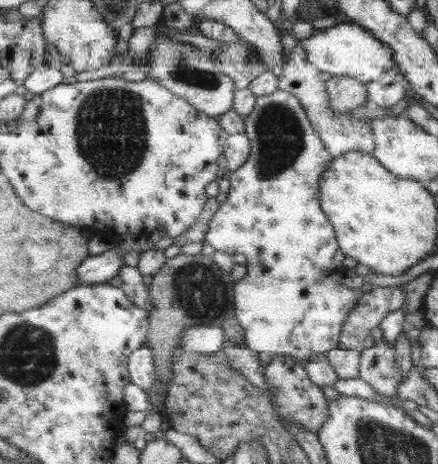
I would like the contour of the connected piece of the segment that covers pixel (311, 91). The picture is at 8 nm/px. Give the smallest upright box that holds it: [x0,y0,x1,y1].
[279,44,375,157]

